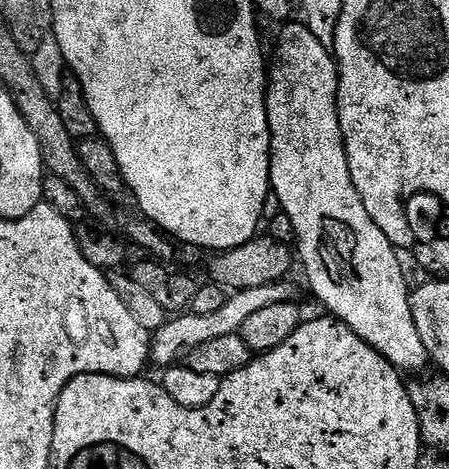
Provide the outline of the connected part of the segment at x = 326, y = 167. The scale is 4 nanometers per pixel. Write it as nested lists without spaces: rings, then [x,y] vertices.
[[[290,20],[281,27],[282,35],[278,38],[278,47],[274,50],[274,58],[272,54],[272,73],[269,75],[268,82],[268,97],[266,100],[266,114],[270,117],[270,189],[278,198],[278,204],[281,213],[287,214],[292,219],[292,228],[296,228],[296,254],[302,262],[306,265],[306,278],[310,281],[310,290],[327,306],[329,313],[338,321],[344,322],[348,328],[352,328],[352,332],[356,332],[356,336],[360,336],[360,340],[364,340],[372,348],[376,348],[376,352],[383,354],[390,363],[396,367],[399,372],[407,372],[406,370],[418,370],[414,372],[422,372],[425,366],[428,366],[428,355],[424,348],[424,340],[420,340],[420,332],[416,332],[416,320],[412,320],[412,308],[410,307],[410,295],[412,293],[411,283],[406,283],[406,274],[402,271],[402,262],[398,259],[399,251],[388,240],[388,236],[384,236],[384,232],[380,232],[380,228],[376,228],[376,220],[372,220],[372,216],[368,216],[368,212],[364,208],[364,200],[360,200],[360,192],[356,192],[356,184],[352,184],[352,172],[348,172],[348,156],[346,155],[346,145],[342,139],[342,129],[340,128],[340,116],[338,115],[338,63],[332,53],[331,47],[325,46],[309,31],[305,21]]]

